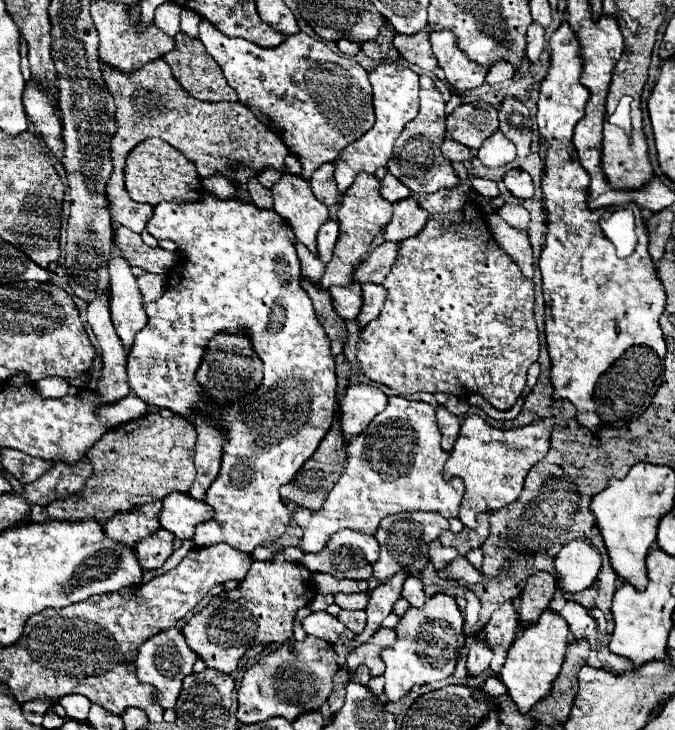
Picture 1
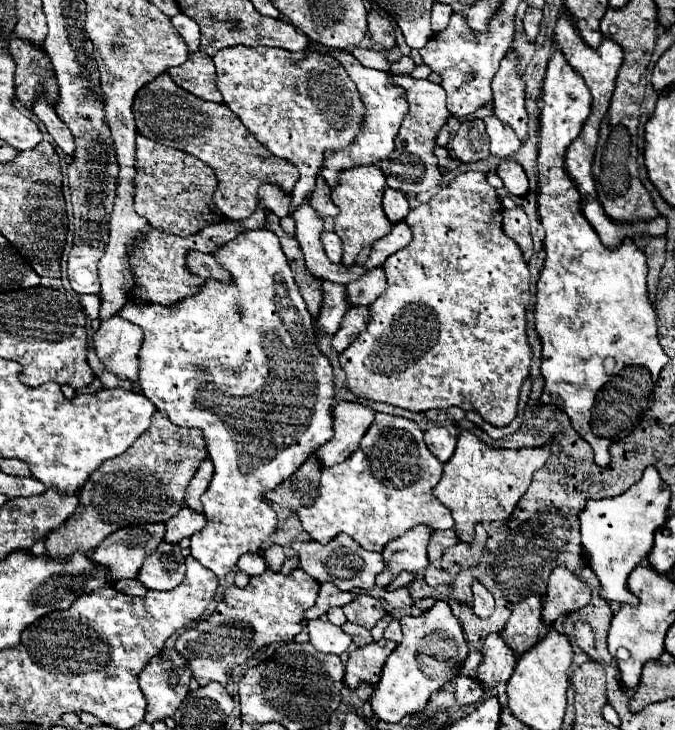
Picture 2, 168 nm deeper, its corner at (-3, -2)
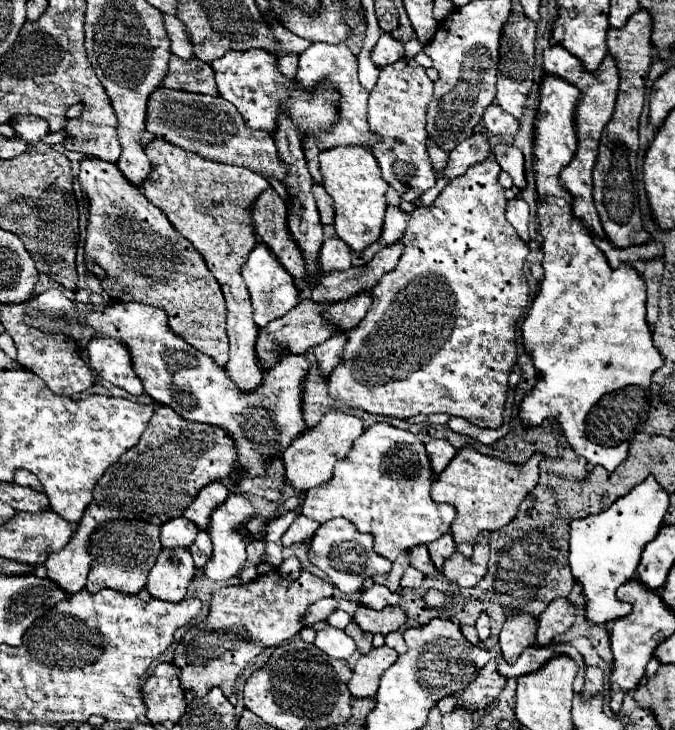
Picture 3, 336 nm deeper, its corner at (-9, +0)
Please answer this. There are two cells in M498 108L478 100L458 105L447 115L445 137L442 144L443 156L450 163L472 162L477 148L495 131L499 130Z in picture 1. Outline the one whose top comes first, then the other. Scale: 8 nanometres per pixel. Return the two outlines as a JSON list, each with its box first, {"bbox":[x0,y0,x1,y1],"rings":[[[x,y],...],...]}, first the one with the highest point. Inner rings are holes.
[{"bbox":[447,100,499,152],"rings":[[[482,100],[458,105],[447,115],[448,137],[476,152],[493,132],[499,130],[497,110],[498,108]]]},{"bbox":[442,136,476,163],"rings":[[[448,136],[445,137],[442,144],[443,156],[446,156],[450,163],[453,162],[472,162],[476,156],[473,149],[468,148],[450,139]]]}]

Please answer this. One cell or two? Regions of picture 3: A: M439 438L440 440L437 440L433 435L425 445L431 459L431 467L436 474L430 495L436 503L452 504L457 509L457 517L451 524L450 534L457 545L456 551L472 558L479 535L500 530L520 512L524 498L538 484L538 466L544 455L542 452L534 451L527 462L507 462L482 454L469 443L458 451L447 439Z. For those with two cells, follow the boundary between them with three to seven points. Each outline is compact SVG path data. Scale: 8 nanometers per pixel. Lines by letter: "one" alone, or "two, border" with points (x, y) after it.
A: two, border (458, 451), (447, 464), (436, 475)

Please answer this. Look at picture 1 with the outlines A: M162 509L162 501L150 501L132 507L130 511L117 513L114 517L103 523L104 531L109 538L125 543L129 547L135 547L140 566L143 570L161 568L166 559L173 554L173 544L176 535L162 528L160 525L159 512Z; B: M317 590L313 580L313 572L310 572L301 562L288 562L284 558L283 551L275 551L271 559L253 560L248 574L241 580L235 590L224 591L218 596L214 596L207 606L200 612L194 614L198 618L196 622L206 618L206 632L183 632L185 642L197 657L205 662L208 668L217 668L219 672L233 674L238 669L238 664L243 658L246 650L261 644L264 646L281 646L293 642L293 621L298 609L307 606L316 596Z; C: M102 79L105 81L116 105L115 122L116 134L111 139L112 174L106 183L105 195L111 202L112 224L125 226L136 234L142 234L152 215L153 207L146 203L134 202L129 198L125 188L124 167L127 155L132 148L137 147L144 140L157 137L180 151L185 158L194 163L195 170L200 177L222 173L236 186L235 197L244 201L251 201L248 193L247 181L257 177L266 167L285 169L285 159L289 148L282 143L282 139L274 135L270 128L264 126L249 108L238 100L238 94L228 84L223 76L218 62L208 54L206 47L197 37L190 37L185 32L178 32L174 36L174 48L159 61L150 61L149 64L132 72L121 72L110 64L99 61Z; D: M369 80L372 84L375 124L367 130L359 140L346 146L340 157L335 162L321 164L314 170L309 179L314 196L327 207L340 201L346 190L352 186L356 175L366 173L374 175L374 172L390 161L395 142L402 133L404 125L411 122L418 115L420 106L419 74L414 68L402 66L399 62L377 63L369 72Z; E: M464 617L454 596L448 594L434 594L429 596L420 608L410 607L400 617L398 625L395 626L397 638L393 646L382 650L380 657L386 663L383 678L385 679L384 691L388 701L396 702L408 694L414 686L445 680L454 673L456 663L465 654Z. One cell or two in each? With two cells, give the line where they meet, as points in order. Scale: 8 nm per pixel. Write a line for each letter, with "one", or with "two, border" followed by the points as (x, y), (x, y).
A: two, border (160, 527), (140, 539), (135, 546)
B: one
C: two, border (160, 60), (170, 68), (181, 87), (197, 99), (239, 101)
D: two, border (335, 162), (333, 177), (336, 193), (340, 197)
E: one

